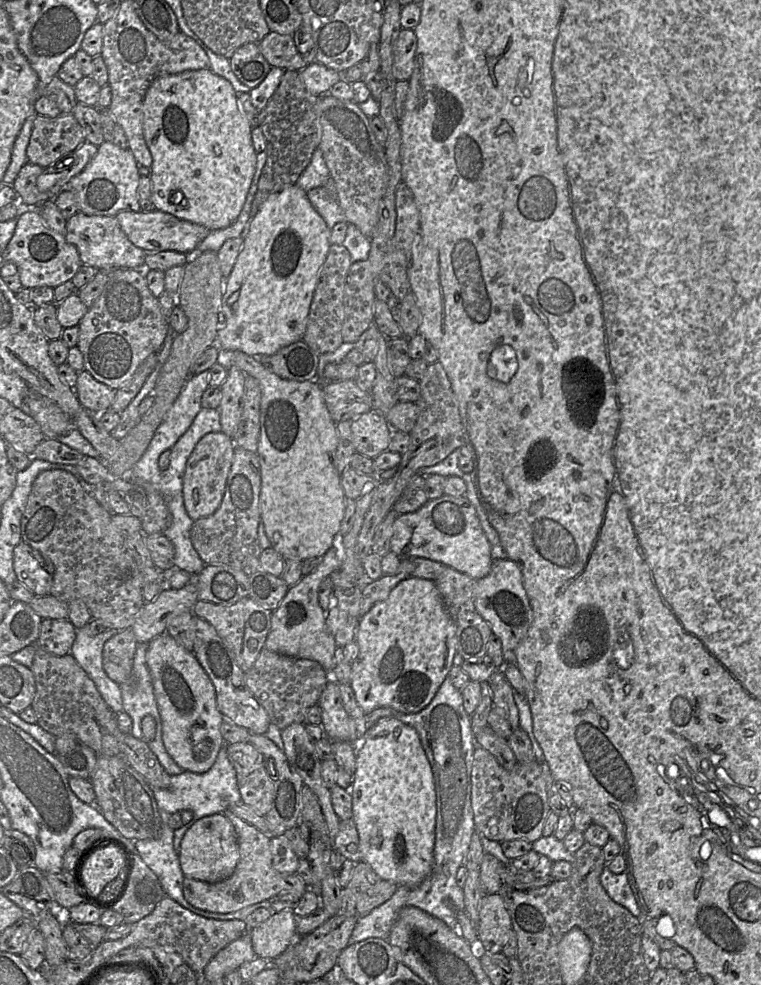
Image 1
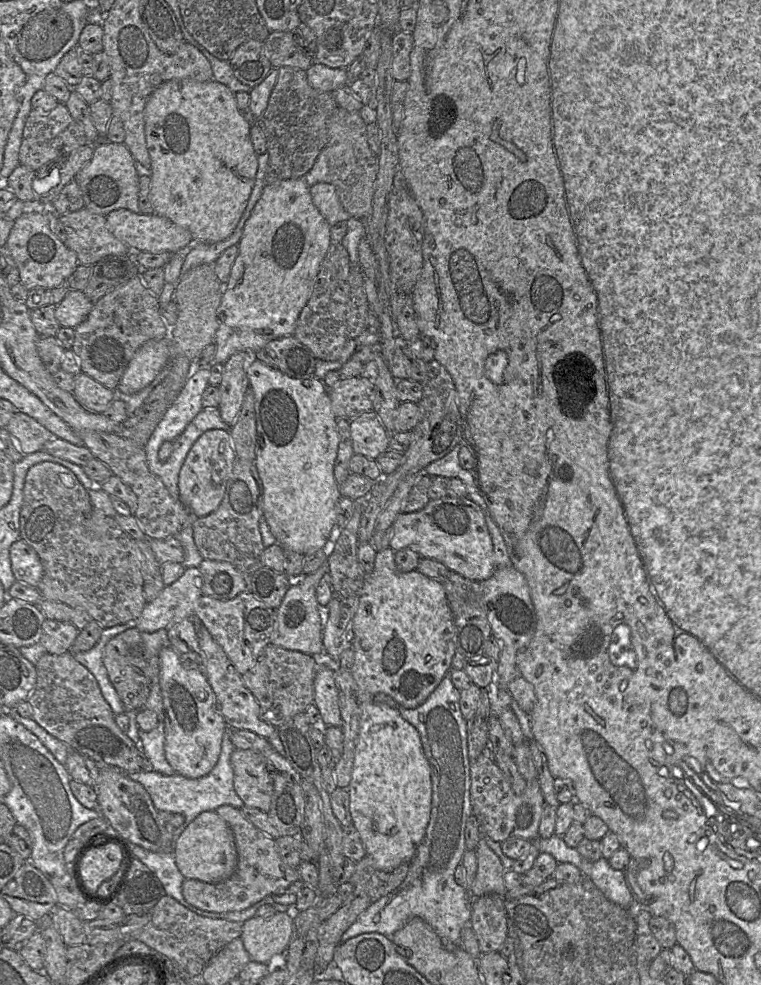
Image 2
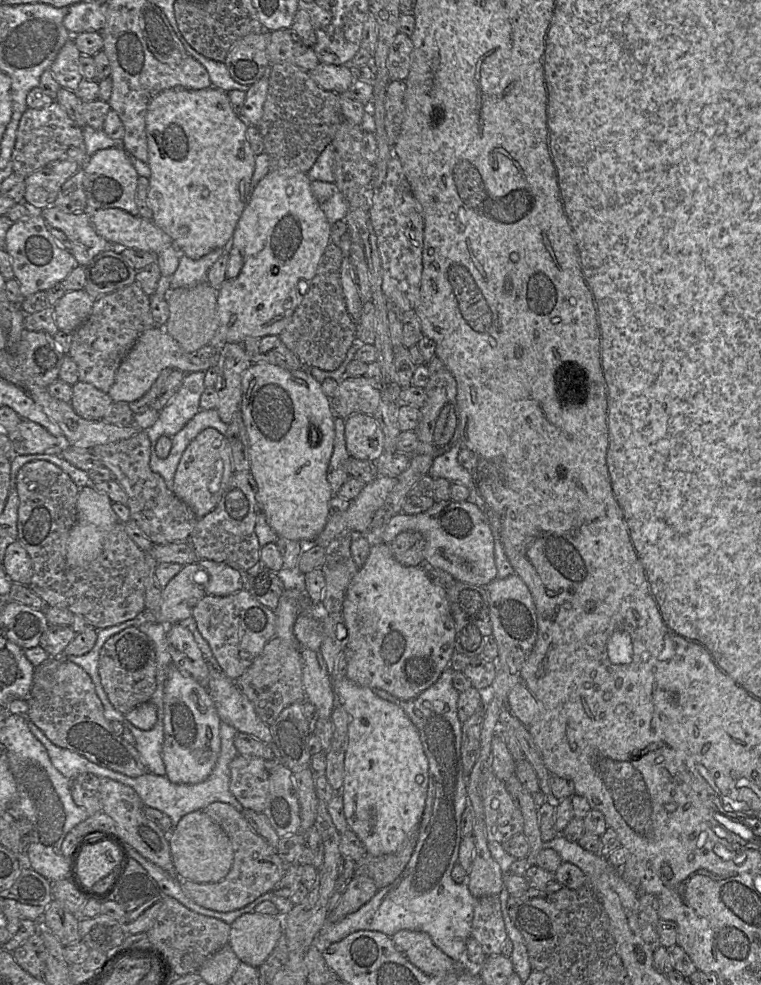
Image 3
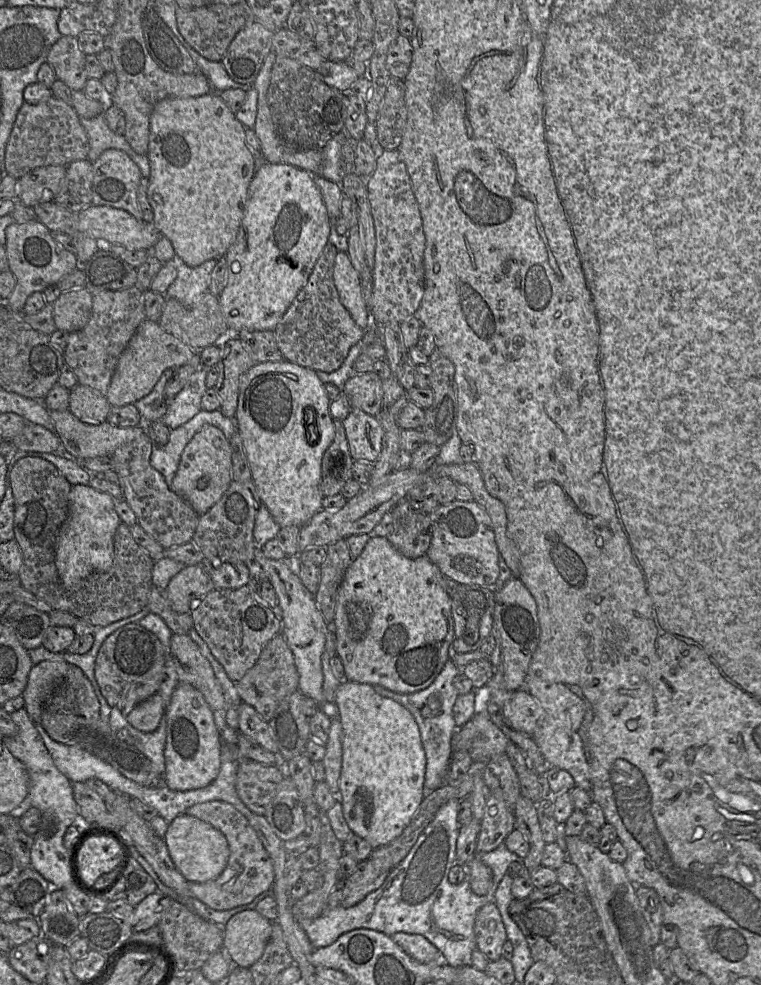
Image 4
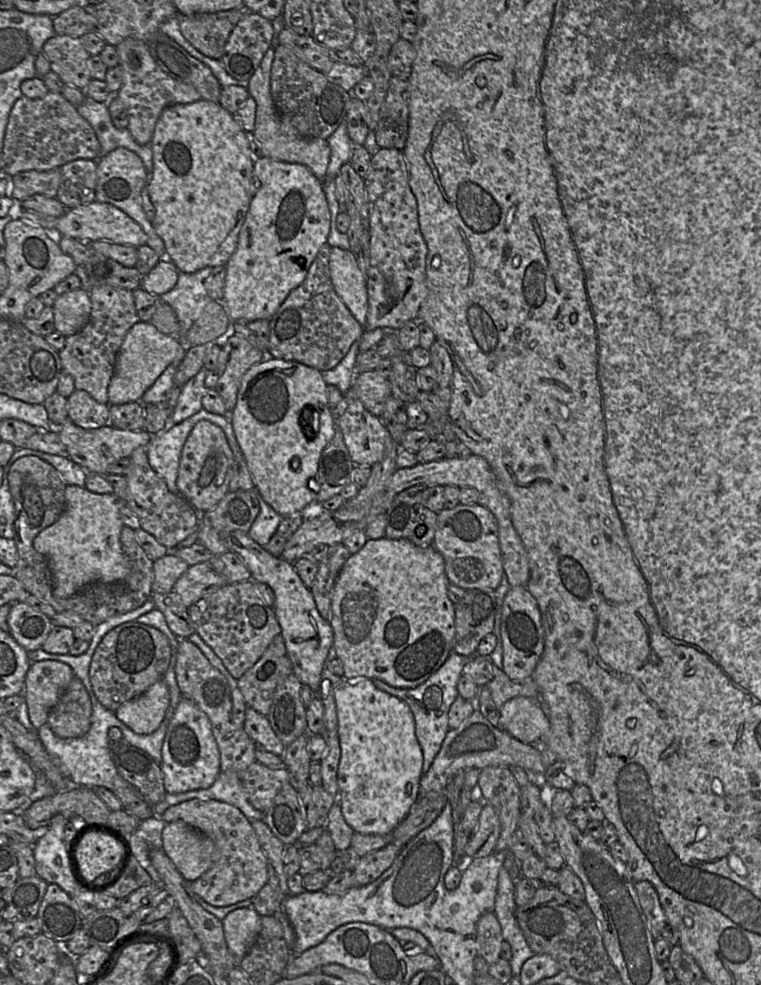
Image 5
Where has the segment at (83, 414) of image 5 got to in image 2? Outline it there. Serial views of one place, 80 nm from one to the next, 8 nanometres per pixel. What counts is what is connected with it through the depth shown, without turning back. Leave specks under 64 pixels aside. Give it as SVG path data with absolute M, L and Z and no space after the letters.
M85 373L75 377L73 394L85 409L98 414L103 414L119 395Z

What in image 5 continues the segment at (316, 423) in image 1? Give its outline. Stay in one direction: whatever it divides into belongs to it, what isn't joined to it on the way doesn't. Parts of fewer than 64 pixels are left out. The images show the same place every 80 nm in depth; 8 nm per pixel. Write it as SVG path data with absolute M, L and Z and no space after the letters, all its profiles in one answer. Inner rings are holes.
M268 356L243 376L236 406L229 415L254 487L265 502L282 517L313 510L318 504L308 480L315 478L321 454L336 430L327 383L321 372L296 361ZM307 406L319 413L318 432L312 439L306 436L301 418L302 410Z

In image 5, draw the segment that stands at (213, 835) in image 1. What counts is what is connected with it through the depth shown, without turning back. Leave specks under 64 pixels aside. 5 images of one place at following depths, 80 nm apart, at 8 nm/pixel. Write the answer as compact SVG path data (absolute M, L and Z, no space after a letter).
M181 820L166 823L162 848L189 882L198 879L217 860L214 842Z

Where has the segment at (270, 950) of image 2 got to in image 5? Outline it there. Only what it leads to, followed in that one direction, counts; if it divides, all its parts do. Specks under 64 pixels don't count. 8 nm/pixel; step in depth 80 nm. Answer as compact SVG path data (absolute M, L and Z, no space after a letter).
M248 907L236 909L223 919L225 940L229 950L237 958L237 966L239 966L239 961L249 952L260 933L262 928L261 918L262 916L258 914L254 907Z

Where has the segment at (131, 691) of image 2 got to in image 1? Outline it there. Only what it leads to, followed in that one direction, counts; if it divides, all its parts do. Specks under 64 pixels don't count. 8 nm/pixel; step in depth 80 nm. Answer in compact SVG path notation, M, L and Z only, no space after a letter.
M132 629L123 630L104 644L103 666L111 680L121 685L129 679L137 645Z

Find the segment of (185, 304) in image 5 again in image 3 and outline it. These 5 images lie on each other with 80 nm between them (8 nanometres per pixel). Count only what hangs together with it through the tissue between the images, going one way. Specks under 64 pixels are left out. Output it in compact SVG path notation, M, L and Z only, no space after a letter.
M232 238L223 247L213 250L200 259L193 260L183 256L179 260L179 266L171 277L171 290L192 287L207 281L207 275L212 265L223 255L228 254L232 247Z

